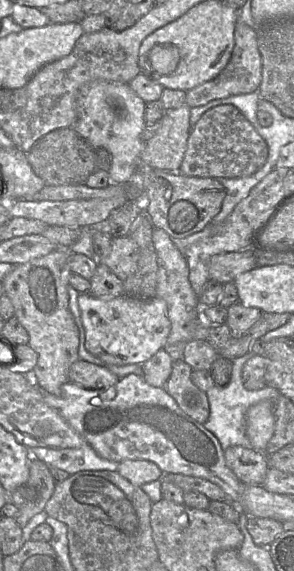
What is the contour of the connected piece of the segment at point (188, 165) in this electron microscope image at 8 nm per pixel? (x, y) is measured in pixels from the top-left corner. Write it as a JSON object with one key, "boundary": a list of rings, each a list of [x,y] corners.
{"boundary":[[[220,105],[204,113],[192,127],[179,174],[200,178],[243,178],[266,163],[269,148],[253,124],[233,105]]]}

